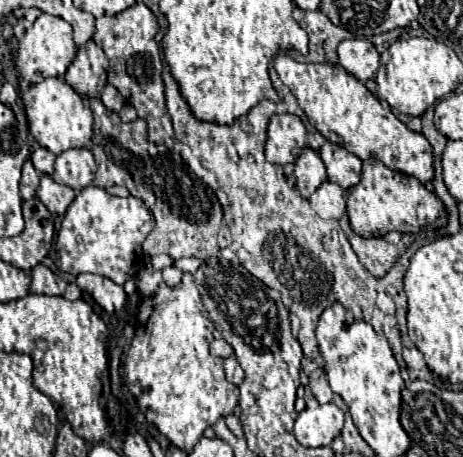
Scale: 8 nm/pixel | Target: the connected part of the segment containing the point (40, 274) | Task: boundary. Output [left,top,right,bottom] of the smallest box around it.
[30,264,65,296]

